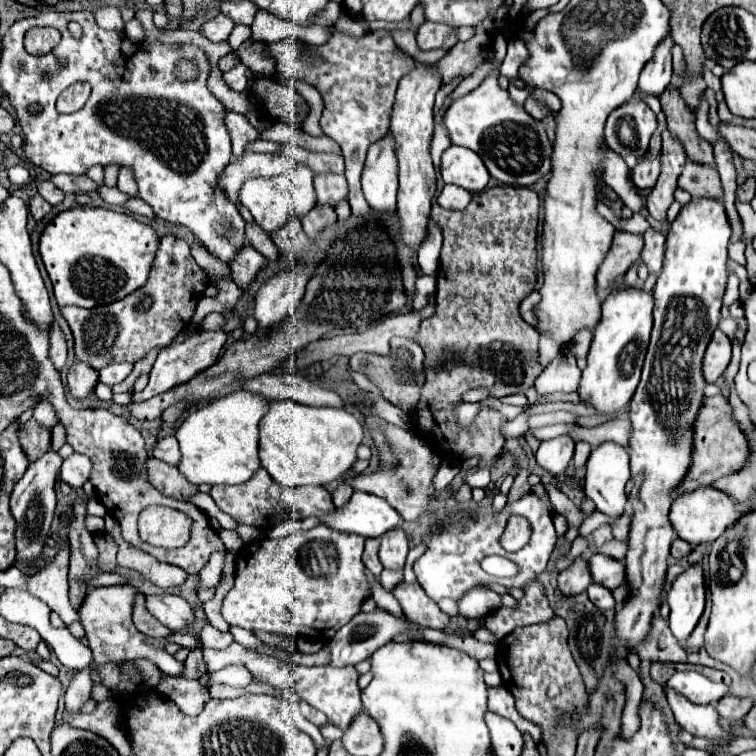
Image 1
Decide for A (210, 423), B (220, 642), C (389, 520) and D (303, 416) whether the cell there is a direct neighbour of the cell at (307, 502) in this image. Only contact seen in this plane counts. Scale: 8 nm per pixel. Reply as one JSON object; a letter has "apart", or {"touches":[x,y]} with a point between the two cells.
{"A":{"touches":[237,483]},"B":"apart","C":{"touches":[328,512]},"D":{"touches":[287,485]}}

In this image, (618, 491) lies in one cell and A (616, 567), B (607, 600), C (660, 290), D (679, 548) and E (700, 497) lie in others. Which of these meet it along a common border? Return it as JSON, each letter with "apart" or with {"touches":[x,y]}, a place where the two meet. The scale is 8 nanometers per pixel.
{"A":"apart","B":"apart","C":{"touches":[629,466]},"D":"apart","E":"apart"}

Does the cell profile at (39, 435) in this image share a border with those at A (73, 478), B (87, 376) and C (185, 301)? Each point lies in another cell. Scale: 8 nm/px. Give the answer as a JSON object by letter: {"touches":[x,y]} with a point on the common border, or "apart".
{"A":"apart","B":"apart","C":"apart"}

